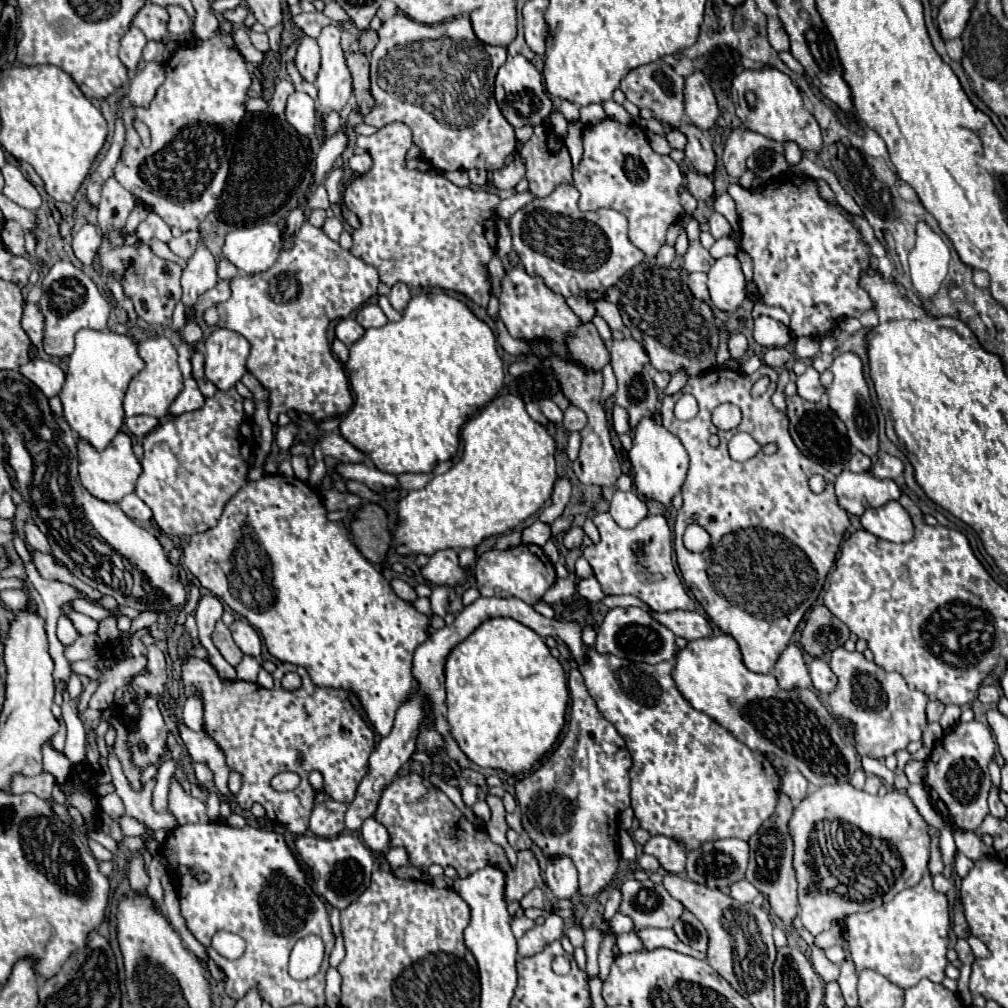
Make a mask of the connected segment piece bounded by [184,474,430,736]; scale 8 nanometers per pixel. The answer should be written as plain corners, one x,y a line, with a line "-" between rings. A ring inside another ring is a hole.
266,474
256,482
248,482
248,486
242,488
224,506
218,528
212,528
208,532
202,532
202,534
196,534
196,536
190,538
190,542
184,548
184,566
200,580
200,584
206,590
210,590
214,596
218,596
222,602
226,602
238,616
244,616
252,626
256,626
256,630
264,638
264,644
266,644
268,652
274,658
278,658
282,662
296,664
296,666
304,666
316,686
344,688
344,690
352,690
354,694
358,694
358,698
360,698
360,702
362,702
374,730
380,736
388,736
398,706
410,696
412,688
416,686
414,678
412,678
412,672
410,672
410,668
412,668
412,652
428,638
430,622
428,622
428,618
424,614
416,612
416,608
412,604
406,604
404,600
400,600
394,594
390,582
382,576
382,572
376,570
364,556
360,556
360,552
352,544
344,524
342,522
330,522
326,514
328,514
328,510
326,510
326,506
322,502
320,494
316,492
316,488
308,486
306,482
302,482
296,476
288,478
284,474

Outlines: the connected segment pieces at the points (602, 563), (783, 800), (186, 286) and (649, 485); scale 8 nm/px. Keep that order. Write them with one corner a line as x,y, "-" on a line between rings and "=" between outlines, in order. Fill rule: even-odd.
608,512
596,514
594,524
600,532
600,542
596,546
588,546
584,550
584,558
594,570
594,576
598,578
604,594
630,594
640,598
652,612
672,612
672,610
696,610
694,600
686,592
682,580
678,578
674,564
672,564
672,532
668,528
668,522
664,516
646,516
642,522
638,522
634,528
624,530
620,528
614,518
=
780,794
778,806
774,816
770,816
770,820
766,820
760,830
750,836
748,844
750,844
750,864
746,870
746,880
750,880
752,884
756,884
756,888
768,896
768,902
772,906
772,912
776,916
782,918
782,922
786,926
792,926
794,916
798,914
798,898
796,898
796,870
794,870
794,842
792,842
792,834
788,828
788,822
794,814
794,802
788,798
788,794
=
200,238
198,248
194,256
188,260
184,274
182,274
182,302
186,306
192,306
200,294
204,294
208,288
214,288
218,282
216,276
216,258
206,248
204,238
=
656,418
640,420
640,424
634,430
634,440
632,440
628,458
634,468
636,490
646,498
668,504
672,496
680,492
680,486
688,472
688,452
684,450
682,442
674,434
670,434
660,422
656,422

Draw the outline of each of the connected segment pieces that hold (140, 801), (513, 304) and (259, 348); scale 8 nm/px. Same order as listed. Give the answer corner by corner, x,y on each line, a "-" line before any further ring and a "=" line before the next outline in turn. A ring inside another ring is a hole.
112,750
108,752
108,766
110,766
110,774
112,774
112,784
116,788
116,794
122,798
124,806
126,806
126,816
136,818
138,822
146,824
152,830
160,830
160,828
174,828
178,822
176,818
166,812
166,814
158,814
152,810
152,792
156,784
156,776
146,783
144,790
136,792
130,788
124,772
122,772
122,764
120,760
112,754
=
524,268
506,270
500,282
500,318
506,324
512,338
534,340
534,338
550,338
556,342
564,342
568,334
580,324
578,316
568,308
562,296
554,294
540,276
528,276
=
304,222
300,230
292,234
292,246
280,250
280,258
268,272
260,276
236,276
230,280
232,296
224,304
218,304
218,326
242,334
250,342
248,370
270,390
270,420
276,424
280,412
298,410
310,414
314,420
326,420
332,416
348,414
352,408
352,392
348,378
340,362
332,356
328,344
328,326
332,320
350,316
358,306
376,296
380,278
374,266
352,256
338,242
330,240
322,228
314,228

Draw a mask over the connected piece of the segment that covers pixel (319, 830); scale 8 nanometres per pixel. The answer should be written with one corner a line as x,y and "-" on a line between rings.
322,796
310,816
310,832
320,838
332,838
344,832
344,814
346,804

